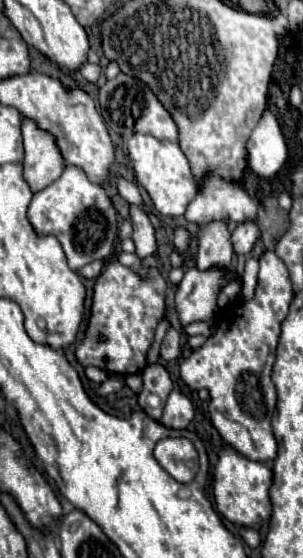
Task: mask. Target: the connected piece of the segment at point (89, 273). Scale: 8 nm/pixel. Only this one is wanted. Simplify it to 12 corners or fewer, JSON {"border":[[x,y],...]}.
{"border":[[104,260],[86,264],[80,274],[84,278],[98,278],[104,268]]}

